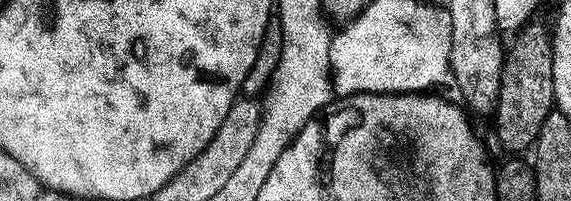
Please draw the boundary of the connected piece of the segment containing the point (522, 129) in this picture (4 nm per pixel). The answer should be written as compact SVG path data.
M528 22L514 33L515 40L505 52L499 100L495 104L495 140L507 154L523 154L539 137L545 118L553 110L553 54L548 25Z

